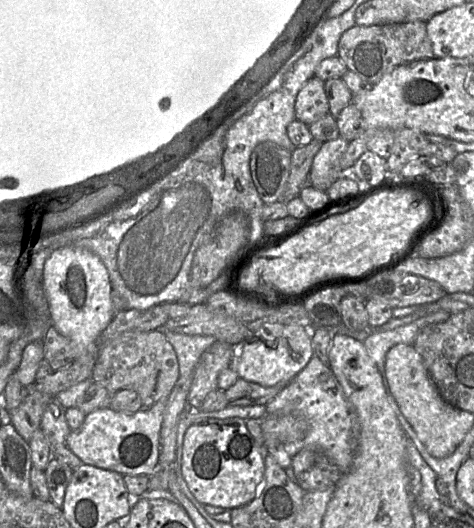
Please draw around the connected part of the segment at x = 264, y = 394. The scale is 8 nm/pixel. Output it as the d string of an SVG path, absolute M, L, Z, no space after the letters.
M242 378L225 390L229 406L266 405L272 400L289 382L280 382L274 386L265 387L246 381Z

